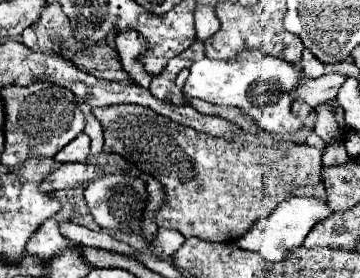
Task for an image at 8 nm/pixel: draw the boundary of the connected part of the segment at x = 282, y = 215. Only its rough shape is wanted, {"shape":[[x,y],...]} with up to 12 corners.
{"shape":[[310,196],[280,202],[236,244],[280,262],[332,214]]}

